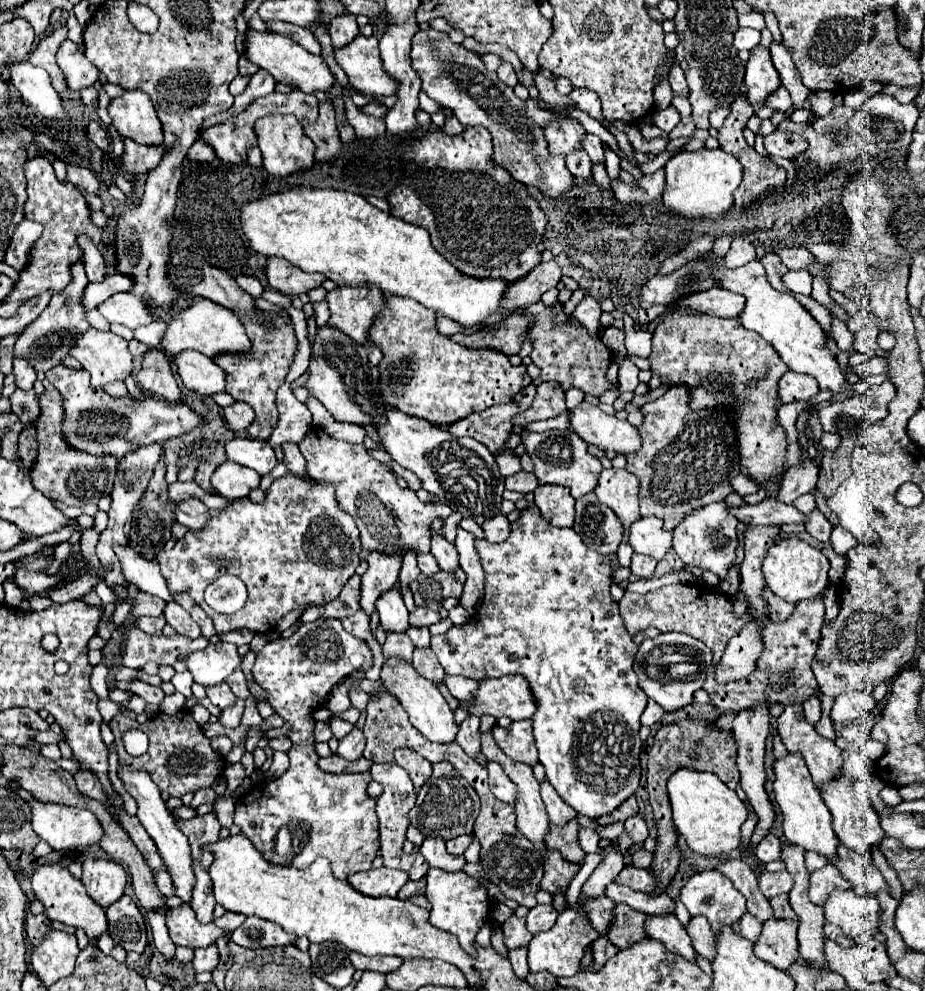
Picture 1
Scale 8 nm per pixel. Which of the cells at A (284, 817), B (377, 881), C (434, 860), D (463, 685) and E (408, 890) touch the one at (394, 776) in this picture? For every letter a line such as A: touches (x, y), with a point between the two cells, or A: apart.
A: touches (378, 823)
B: touches (398, 869)
C: touches (424, 858)
D: apart
E: touches (415, 880)

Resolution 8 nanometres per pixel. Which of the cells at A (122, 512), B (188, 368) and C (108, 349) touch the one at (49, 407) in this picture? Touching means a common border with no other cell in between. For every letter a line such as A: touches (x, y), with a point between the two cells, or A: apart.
A: touches (114, 477)
B: apart
C: apart

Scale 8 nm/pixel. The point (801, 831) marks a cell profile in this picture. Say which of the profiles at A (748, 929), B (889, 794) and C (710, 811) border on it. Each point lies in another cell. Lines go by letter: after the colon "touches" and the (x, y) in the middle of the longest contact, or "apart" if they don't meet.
A: apart
B: apart
C: apart

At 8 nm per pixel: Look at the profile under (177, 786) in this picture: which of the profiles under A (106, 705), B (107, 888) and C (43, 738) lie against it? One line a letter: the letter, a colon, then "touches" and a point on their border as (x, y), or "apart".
A: touches (114, 715)
B: apart
C: apart

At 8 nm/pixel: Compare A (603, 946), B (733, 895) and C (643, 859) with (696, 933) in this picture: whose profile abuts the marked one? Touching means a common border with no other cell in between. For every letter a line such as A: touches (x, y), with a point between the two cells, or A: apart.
A: apart
B: touches (707, 920)
C: apart

